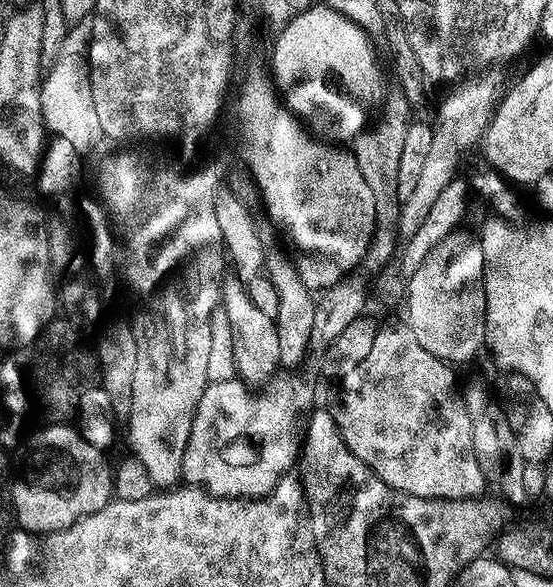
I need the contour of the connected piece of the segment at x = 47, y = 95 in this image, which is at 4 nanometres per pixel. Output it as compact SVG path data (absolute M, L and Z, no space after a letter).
M85 18L84 20L73 23L73 25L71 25L69 29L67 29L66 39L64 40L64 44L60 48L60 56L56 60L56 64L52 64L52 68L48 71L45 71L44 77L41 80L42 91L40 92L40 104L42 105L42 115L44 116L44 120L46 121L47 131L49 131L51 135L64 137L69 141L69 143L74 144L77 150L81 152L87 152L87 150L92 149L98 141L103 141L104 138L102 129L100 128L100 120L96 116L96 103L92 101L92 80L90 79L90 33L92 32L93 27L93 21L91 21L90 18Z

